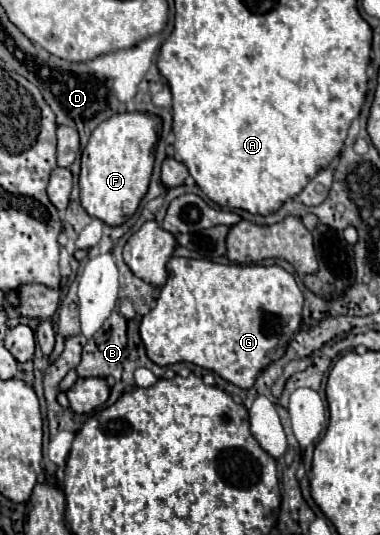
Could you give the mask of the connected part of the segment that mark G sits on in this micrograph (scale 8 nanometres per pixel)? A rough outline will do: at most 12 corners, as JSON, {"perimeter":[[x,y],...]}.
{"perimeter":[[171,258],[147,356],[251,388],[301,326],[281,266]]}

